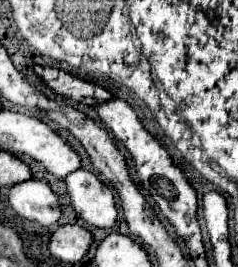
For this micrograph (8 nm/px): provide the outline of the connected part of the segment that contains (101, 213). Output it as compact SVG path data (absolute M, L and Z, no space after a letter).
M78 169L66 177L68 193L78 215L88 225L110 229L116 225L118 207L110 187L106 187L94 173Z

